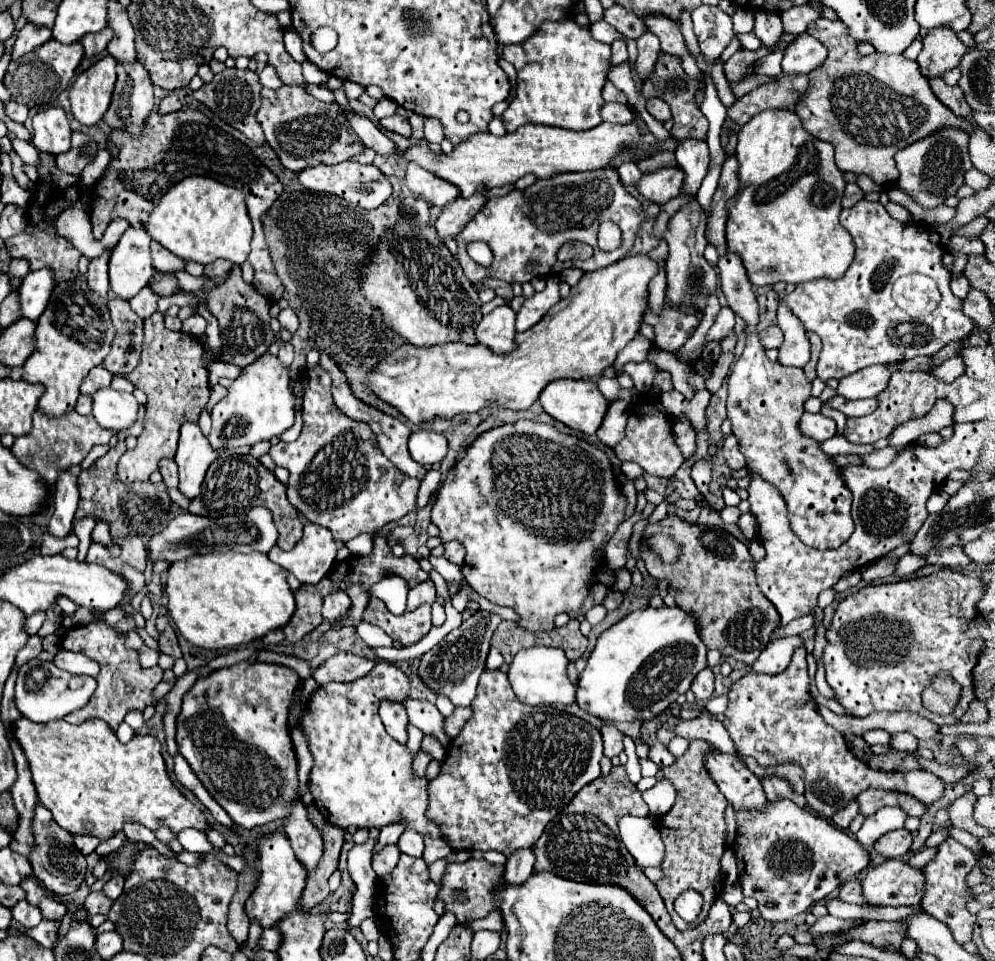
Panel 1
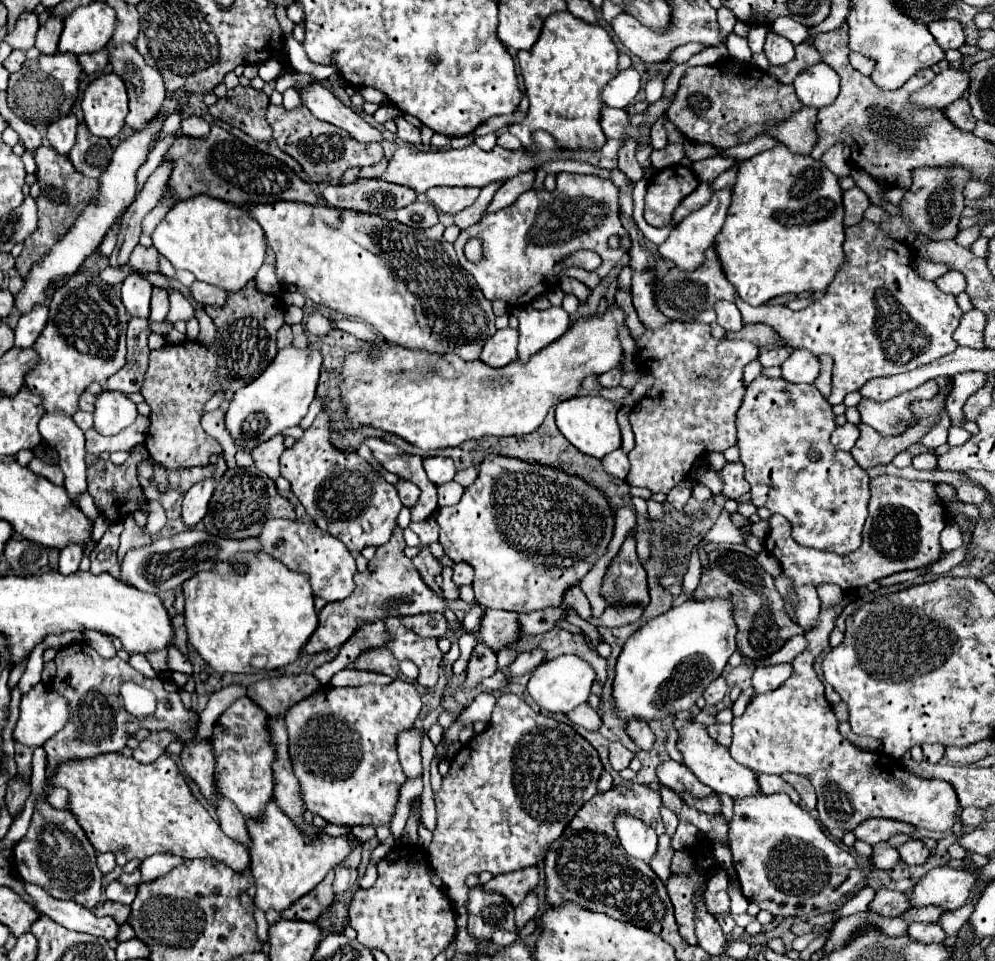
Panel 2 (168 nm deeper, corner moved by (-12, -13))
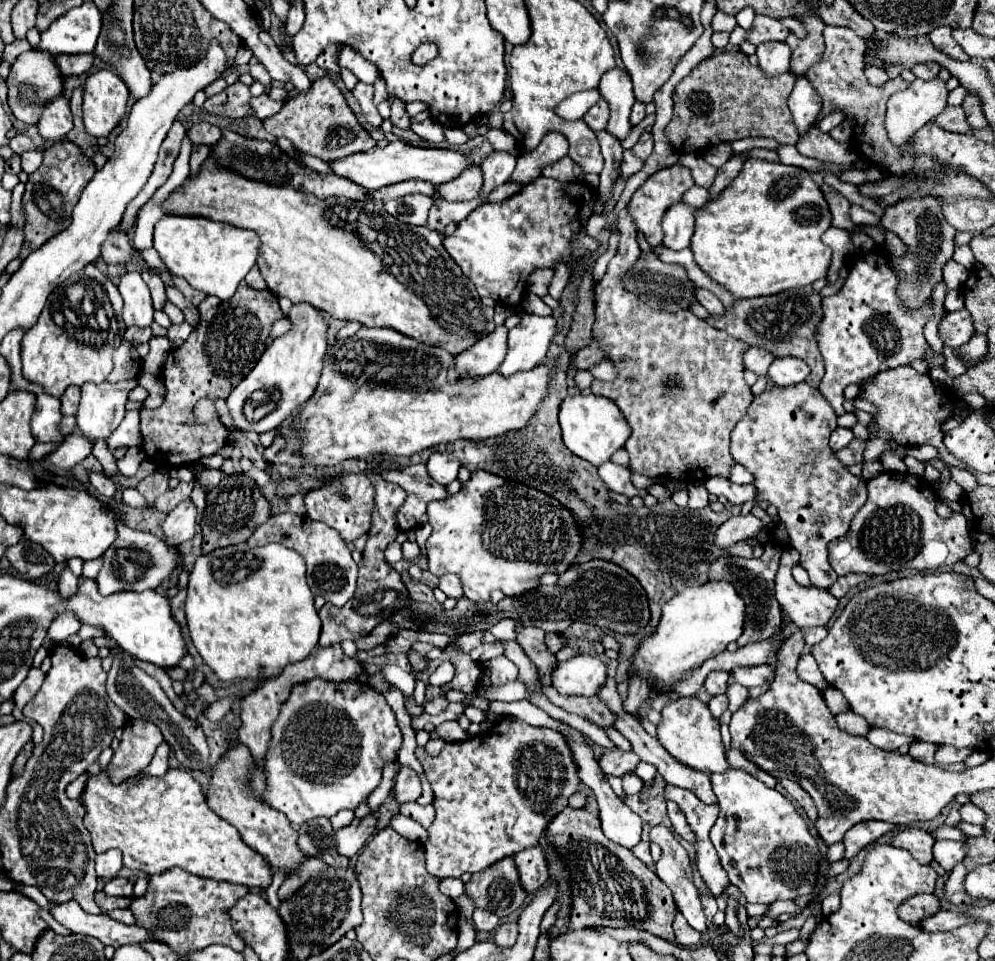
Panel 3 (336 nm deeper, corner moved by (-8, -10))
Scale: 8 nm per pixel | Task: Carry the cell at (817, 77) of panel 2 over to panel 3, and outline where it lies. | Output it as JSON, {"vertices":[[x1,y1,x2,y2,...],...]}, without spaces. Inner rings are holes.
{"vertices":[[798,77,788,99,788,107,792,111,798,133,806,135,816,125,818,113,822,109,822,97,818,97,818,93,810,85,810,81,806,81,806,77]]}

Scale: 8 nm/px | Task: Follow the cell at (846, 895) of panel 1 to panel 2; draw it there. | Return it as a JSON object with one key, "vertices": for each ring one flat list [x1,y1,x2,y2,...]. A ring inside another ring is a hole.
{"vertices":[[878,890,872,902,868,904,870,912,876,912,880,916,900,916,906,912,906,894,896,890]]}

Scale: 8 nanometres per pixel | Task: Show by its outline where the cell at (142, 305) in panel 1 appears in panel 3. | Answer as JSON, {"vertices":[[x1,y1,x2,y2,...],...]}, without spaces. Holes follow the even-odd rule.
{"vertices":[[142,271,142,279,144,279,144,283,150,287,152,301,154,301,154,309,160,311,162,305,166,303,166,295,164,295,164,283,162,283,162,279,160,279,154,271]]}

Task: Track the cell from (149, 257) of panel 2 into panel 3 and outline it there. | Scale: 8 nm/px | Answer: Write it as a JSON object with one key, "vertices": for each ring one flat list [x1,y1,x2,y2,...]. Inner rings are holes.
{"vertices":[[112,229,110,237,106,237,106,241,102,243,104,261,106,263,126,263,132,255,134,255,134,247,128,243,128,237,122,231]]}

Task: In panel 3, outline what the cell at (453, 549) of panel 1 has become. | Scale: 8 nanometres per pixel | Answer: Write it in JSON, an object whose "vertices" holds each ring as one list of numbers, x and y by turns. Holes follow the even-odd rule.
{"vertices":[[450,575,450,577,440,577,440,583,438,583,438,587,444,591,444,595,446,597,450,597,450,599,460,599,464,593,462,593,462,583,454,577,454,575]]}

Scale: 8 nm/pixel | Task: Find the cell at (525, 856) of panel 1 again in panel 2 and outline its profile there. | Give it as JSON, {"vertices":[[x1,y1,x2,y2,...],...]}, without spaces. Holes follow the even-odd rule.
{"vertices":[[530,890,522,904,516,906,516,928,522,928,528,920,532,920,538,912,538,894]]}

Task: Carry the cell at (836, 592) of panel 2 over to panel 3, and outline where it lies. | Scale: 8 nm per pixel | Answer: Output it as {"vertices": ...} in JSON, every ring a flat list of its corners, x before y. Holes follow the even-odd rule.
{"vertices":[[800,383,788,389,774,387,764,391,760,397,754,397,750,409,734,427,730,443,732,457,756,477,756,501,768,501,770,505,778,507,778,517,786,527,790,545,800,553,800,565,810,575,810,583,818,589,828,589,838,577,828,563,828,543,848,533,854,513,866,501,866,481,848,473,846,467,836,461,834,451,828,445,828,437,834,427,836,413,830,409,830,403,824,401,818,389,812,389,808,383]]}

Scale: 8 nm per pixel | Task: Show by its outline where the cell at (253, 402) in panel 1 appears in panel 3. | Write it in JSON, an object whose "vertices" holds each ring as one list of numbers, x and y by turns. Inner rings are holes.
{"vertices":[[310,303,292,305,288,319,292,323,292,329,286,335,276,337,272,341,272,345,258,359,256,367,234,387,234,391,226,399,228,409,232,413,232,419,234,419,234,425,242,431,254,429,254,423,246,421,246,417,242,413,242,407,244,407,246,399,252,395,252,391,264,389,264,391,278,391,280,393,280,399,276,403,276,413,270,415,270,423,272,423,270,427,278,429,278,425,284,419,288,419,298,407,302,407,312,397,312,393,318,385,318,377,322,373,322,359,324,359,324,353,326,353,326,347,328,347,328,343,326,343,328,323,322,317,320,309,316,309]]}

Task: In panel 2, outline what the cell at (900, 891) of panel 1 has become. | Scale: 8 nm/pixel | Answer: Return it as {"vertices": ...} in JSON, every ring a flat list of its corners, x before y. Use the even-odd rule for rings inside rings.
{"vertices":[[936,866,904,894,908,896,912,908,938,906,942,910,956,910,970,900,970,890,976,880,978,876,970,876,964,870]]}

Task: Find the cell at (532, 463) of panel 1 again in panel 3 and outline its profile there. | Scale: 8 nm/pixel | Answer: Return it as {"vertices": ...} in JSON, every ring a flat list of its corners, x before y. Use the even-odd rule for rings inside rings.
{"vertices":[[476,471,468,483,456,495,428,505,428,517,432,535,428,537,428,571,436,577,454,573,460,577,464,595,472,601,488,601,488,595,496,589,506,595,520,595,538,585,538,577,544,573,564,573,570,561,578,555,580,535,574,517,568,509,562,509,558,501,538,493,526,485,514,485,494,477,486,471]]}

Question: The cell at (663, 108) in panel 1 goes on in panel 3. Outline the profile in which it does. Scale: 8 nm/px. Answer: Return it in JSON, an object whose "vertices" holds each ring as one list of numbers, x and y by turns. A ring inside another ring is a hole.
{"vertices":[[642,133,640,141,632,147,632,153,638,157,638,159,648,159,648,155,652,153,652,147,654,147,654,141,652,141,652,133]]}

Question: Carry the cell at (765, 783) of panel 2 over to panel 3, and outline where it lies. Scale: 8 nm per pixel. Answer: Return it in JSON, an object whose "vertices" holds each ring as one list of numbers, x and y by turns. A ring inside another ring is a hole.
{"vertices":[[726,749,726,761,728,761,730,767,734,767,734,769,744,769,746,773,750,773,750,775,754,775,756,779,760,779,762,783,766,783,768,787,776,787,776,783,778,783,770,773,762,771,762,769,756,767,750,759,746,759,738,749]]}

